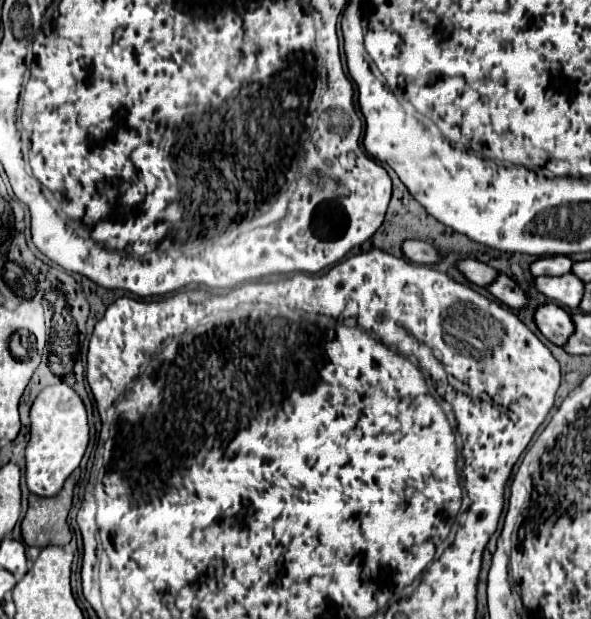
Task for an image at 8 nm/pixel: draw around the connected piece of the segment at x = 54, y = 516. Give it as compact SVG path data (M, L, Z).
M77 472L67 480L63 492L51 498L29 496L29 510L21 522L21 534L27 546L65 546L71 540L67 526L67 514L71 508L73 486L77 482Z

